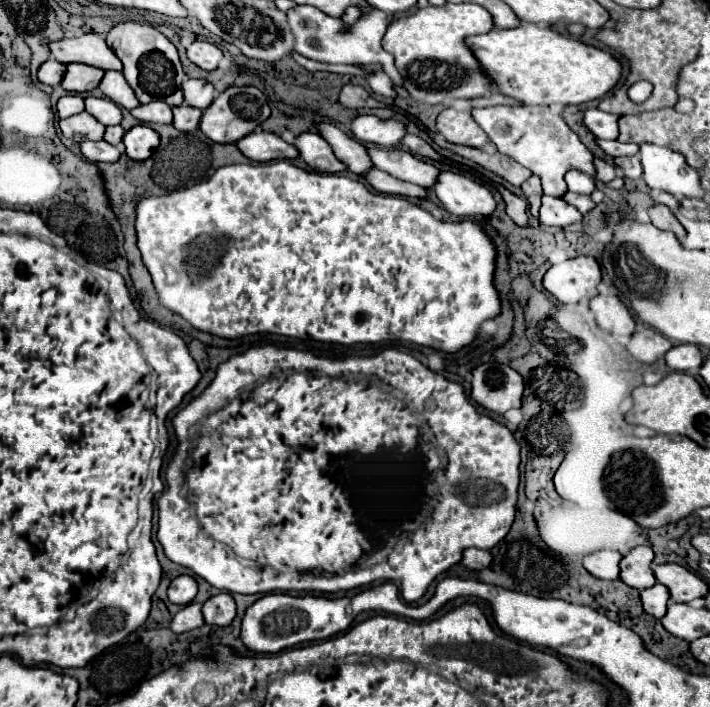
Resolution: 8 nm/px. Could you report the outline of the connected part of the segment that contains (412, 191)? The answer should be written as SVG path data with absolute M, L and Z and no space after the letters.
M371 166L363 174L363 178L381 194L397 194L397 196L405 196L405 198L423 198L425 196L423 188L419 188L415 184L409 184L409 182L403 182L399 178L393 178L387 172L381 172L375 166Z

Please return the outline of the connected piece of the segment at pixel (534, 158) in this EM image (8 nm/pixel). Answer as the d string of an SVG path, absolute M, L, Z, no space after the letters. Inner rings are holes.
M493 106L493 108L475 108L473 116L477 124L487 132L489 140L505 156L511 156L543 182L543 192L551 196L563 196L567 184L563 180L565 172L577 168L595 176L593 172L593 154L581 144L579 136L565 124L565 120L553 112L549 106Z

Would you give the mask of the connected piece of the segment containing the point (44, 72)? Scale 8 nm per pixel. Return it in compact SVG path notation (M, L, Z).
M49 58L49 60L45 60L45 62L41 64L41 68L39 68L39 72L37 72L37 78L39 78L39 82L43 82L43 84L55 86L55 84L61 84L63 72L65 72L65 64Z

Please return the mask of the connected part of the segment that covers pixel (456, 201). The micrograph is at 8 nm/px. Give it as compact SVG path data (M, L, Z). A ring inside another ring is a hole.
M441 170L433 190L455 216L489 216L495 210L493 194L483 184L453 170Z

